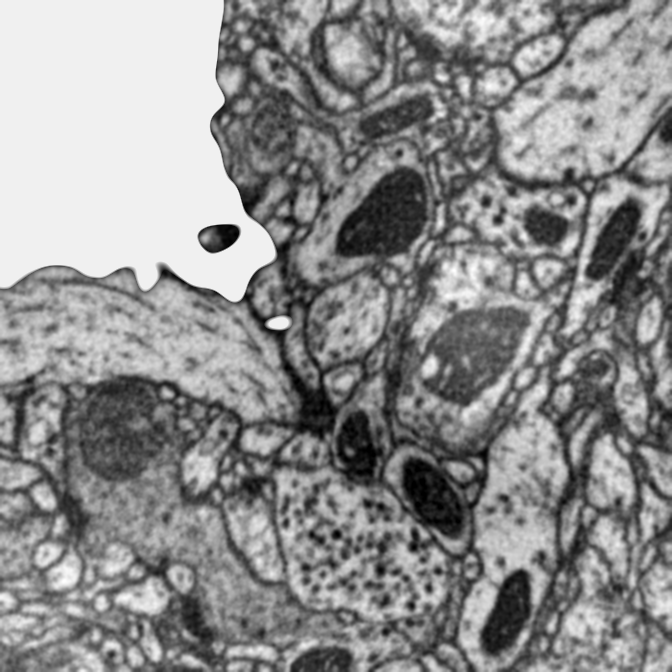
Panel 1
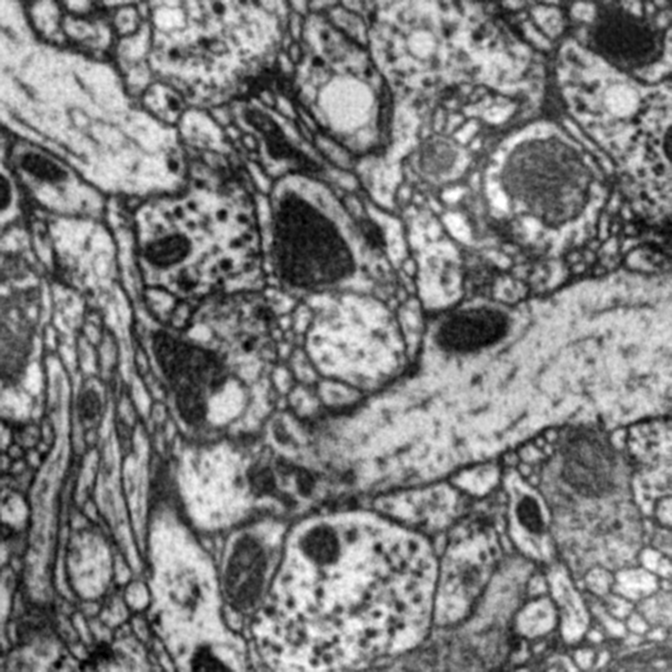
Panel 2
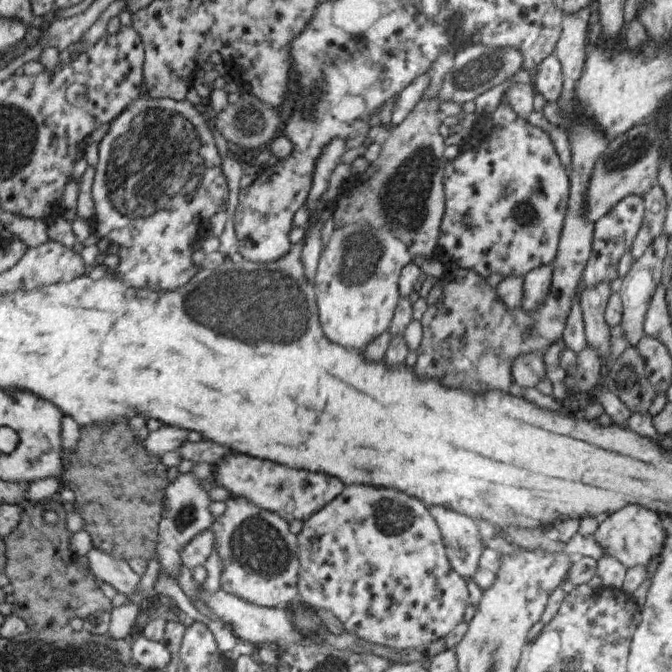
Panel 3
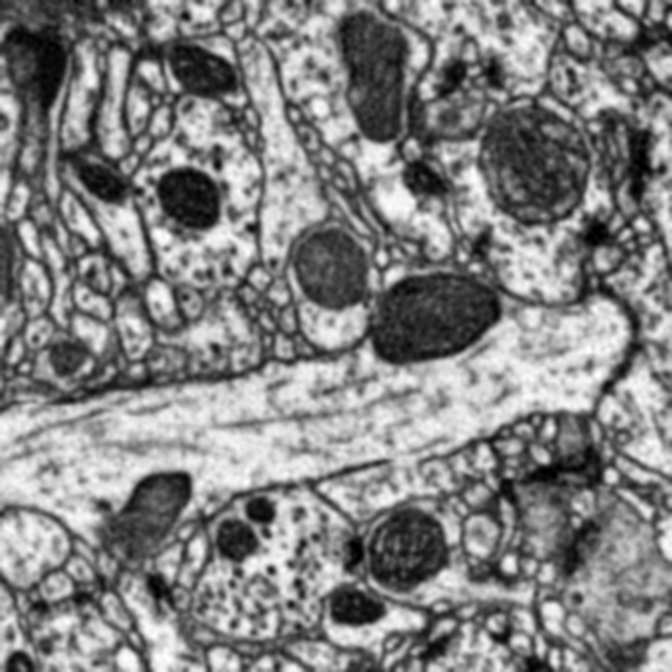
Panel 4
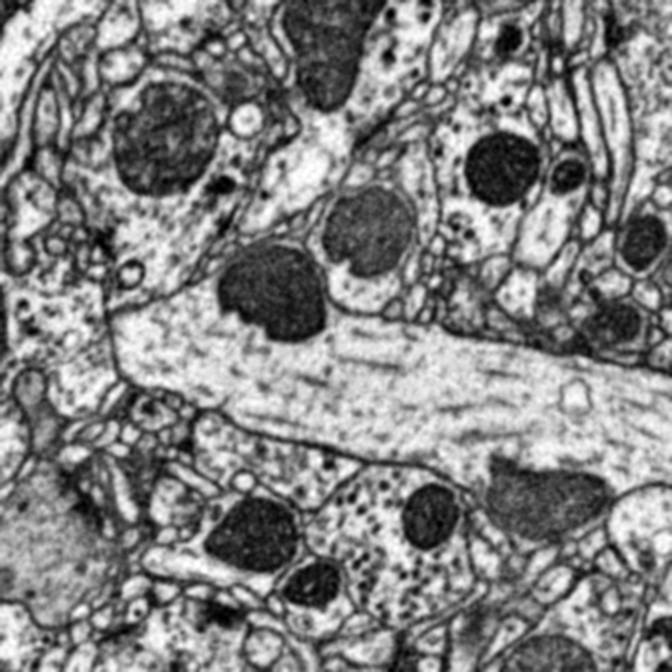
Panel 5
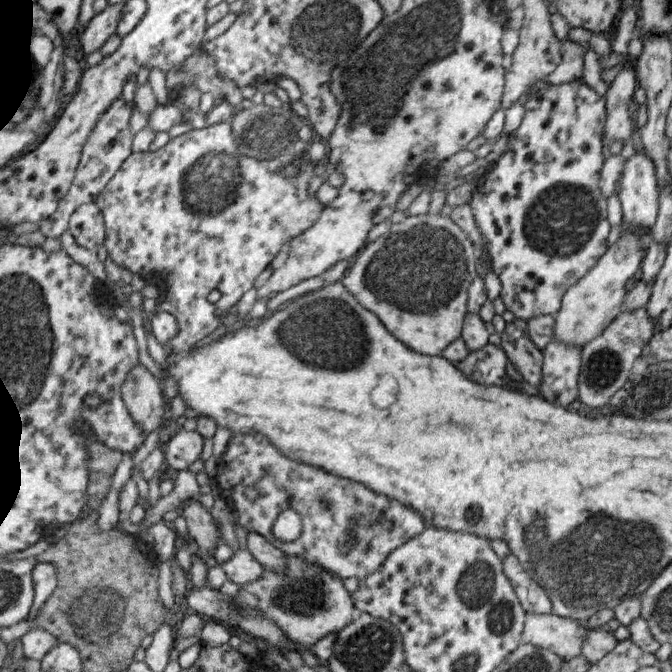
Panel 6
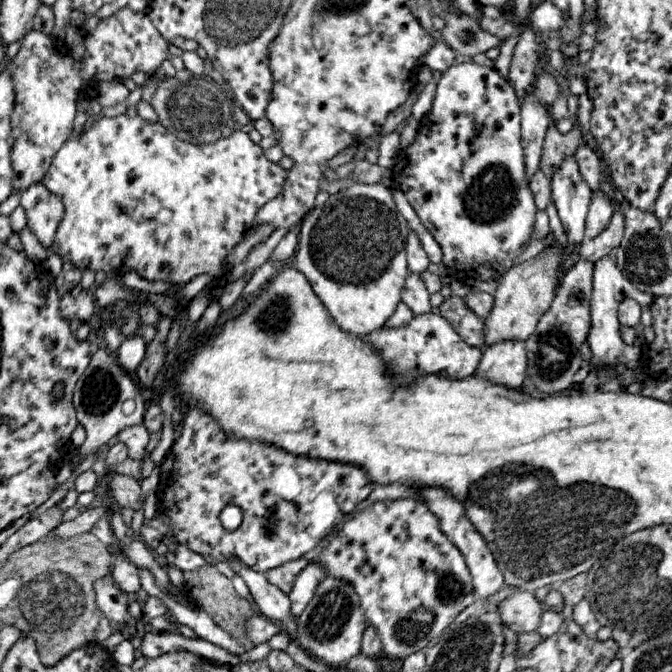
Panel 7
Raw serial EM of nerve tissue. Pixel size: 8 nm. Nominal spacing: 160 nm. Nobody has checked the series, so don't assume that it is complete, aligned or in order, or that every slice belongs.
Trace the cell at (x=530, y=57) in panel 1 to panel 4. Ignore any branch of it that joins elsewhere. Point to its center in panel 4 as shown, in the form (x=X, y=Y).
(x=138, y=108)

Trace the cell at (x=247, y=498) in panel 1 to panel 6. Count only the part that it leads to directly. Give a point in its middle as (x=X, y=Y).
(x=307, y=601)

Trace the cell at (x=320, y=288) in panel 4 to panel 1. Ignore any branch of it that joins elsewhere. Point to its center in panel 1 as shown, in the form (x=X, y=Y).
(x=347, y=320)

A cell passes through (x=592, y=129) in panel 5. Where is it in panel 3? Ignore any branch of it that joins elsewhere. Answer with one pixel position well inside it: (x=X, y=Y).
(x=611, y=236)

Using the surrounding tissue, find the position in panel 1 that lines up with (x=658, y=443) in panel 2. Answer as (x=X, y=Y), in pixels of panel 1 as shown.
(x=47, y=408)

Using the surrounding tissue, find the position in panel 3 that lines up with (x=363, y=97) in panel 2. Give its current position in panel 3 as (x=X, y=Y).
(x=329, y=60)

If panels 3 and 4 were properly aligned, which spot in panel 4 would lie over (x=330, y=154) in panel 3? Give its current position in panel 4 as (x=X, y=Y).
(x=361, y=164)

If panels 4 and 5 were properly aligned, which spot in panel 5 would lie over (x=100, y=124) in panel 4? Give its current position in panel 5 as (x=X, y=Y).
(x=589, y=99)

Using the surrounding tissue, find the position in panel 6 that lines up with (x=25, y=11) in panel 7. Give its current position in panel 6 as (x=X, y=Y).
(x=93, y=46)

